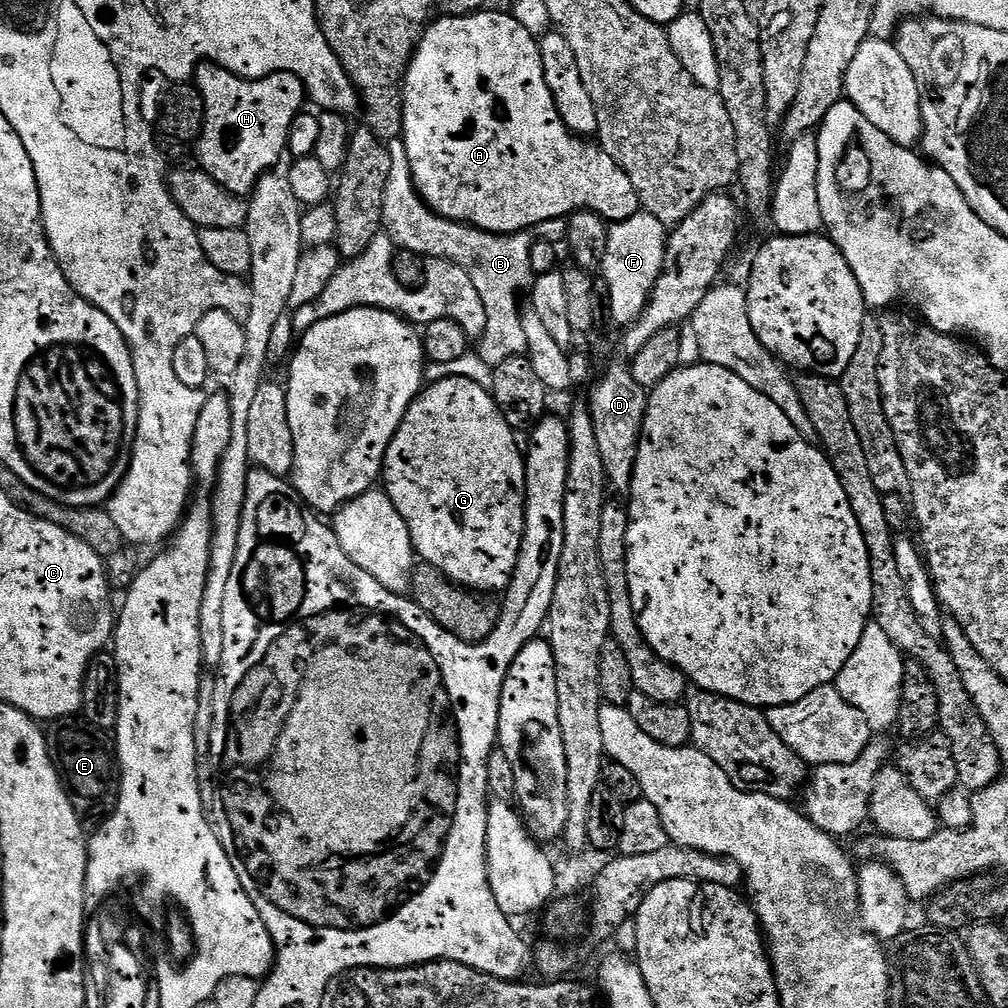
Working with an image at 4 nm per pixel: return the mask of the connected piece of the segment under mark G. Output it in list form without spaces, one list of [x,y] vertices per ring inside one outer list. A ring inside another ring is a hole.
[[[448,376],[437,384],[429,383],[427,387],[417,396],[415,402],[408,407],[408,413],[400,428],[394,434],[390,446],[384,455],[384,467],[382,469],[382,488],[388,493],[390,502],[402,514],[406,526],[410,530],[412,547],[415,555],[421,561],[430,566],[436,567],[452,583],[463,588],[471,589],[473,592],[483,594],[500,594],[512,581],[512,575],[518,562],[518,554],[524,537],[524,469],[526,467],[525,457],[522,455],[522,448],[516,445],[516,436],[508,425],[508,420],[503,416],[501,405],[496,403],[491,391],[484,388],[476,380],[468,376]]]

